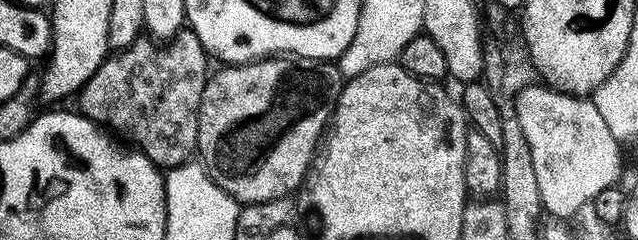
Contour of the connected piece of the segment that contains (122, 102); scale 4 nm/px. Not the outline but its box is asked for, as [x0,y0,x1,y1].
[79,30,211,168]

